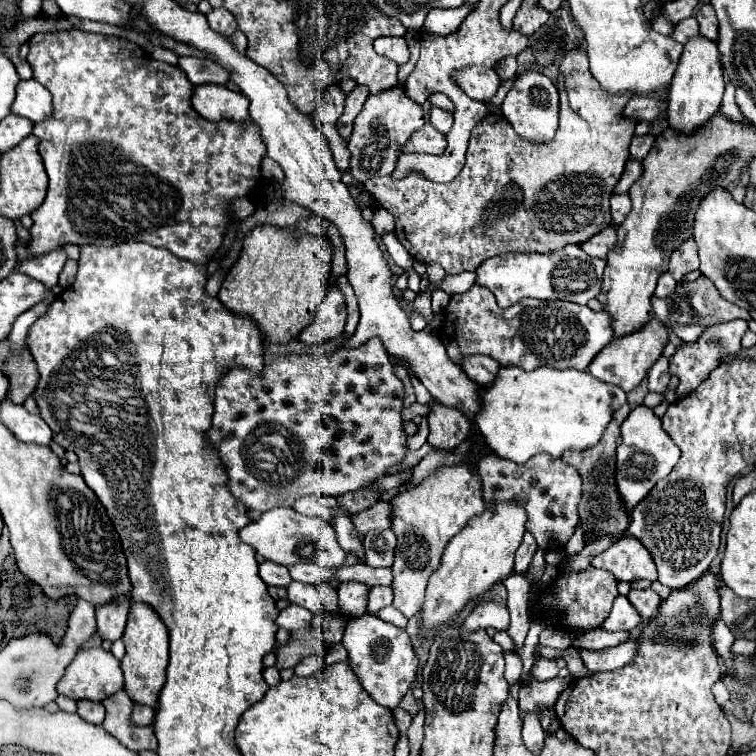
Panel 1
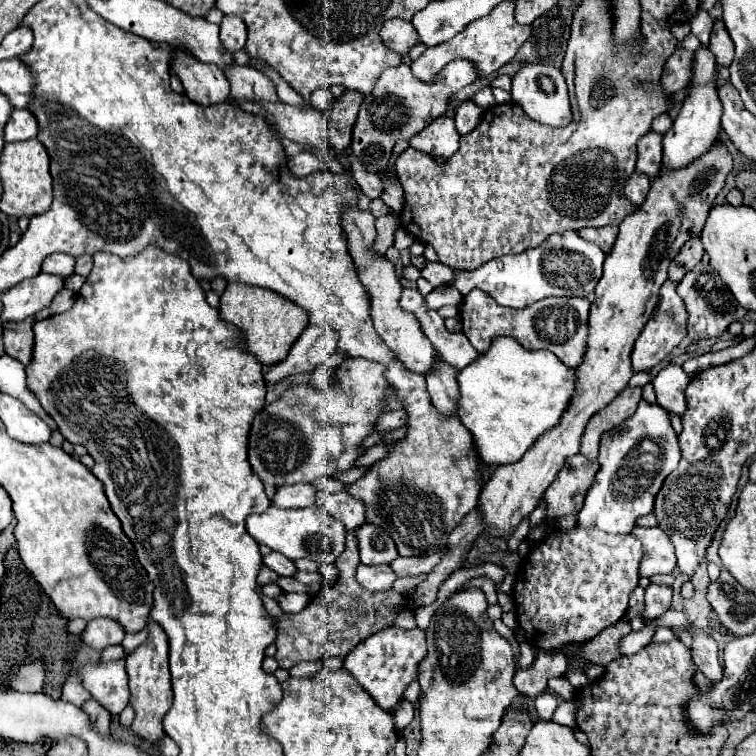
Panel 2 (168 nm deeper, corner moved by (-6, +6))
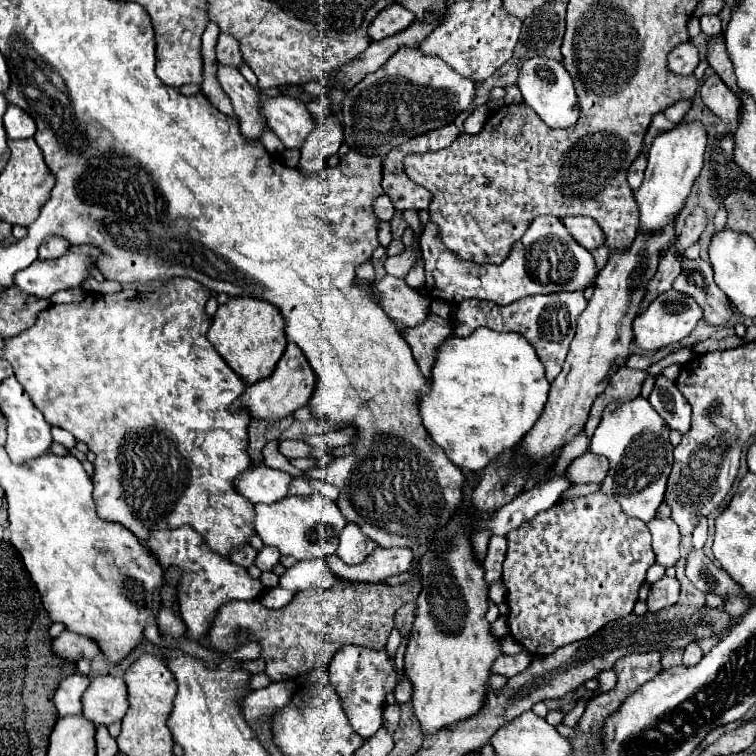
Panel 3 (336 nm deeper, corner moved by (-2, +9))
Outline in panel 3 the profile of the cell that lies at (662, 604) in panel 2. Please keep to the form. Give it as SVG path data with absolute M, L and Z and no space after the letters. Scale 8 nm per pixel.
M663 576L661 580L657 580L655 584L651 584L651 590L649 590L649 598L647 598L647 604L649 604L649 612L657 612L665 606L673 606L679 602L679 580L677 578L669 578L669 576Z

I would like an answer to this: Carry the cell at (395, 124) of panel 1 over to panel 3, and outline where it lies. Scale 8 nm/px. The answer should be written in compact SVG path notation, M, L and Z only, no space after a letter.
M419 46L399 48L395 56L391 56L377 72L365 76L353 90L345 94L341 108L345 144L351 150L357 150L367 156L385 156L391 148L419 134L451 124L457 118L457 114L469 110L473 98L475 98L475 82L471 78L463 78L461 74L457 74L439 56L425 56L421 54Z

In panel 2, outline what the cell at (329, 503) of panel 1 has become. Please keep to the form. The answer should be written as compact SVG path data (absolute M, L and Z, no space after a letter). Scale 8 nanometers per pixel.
M309 483L287 485L287 487L277 489L273 503L279 507L285 507L285 509L289 509L289 507L311 507L317 503L317 489Z

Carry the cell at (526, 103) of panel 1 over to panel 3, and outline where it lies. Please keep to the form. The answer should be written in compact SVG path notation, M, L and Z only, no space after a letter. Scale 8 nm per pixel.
M535 56L535 58L527 60L521 66L517 86L525 98L525 104L531 106L549 128L569 128L577 122L579 102L577 102L577 94L575 94L575 86L573 86L569 72L565 70L565 66L561 62L545 58L545 56Z

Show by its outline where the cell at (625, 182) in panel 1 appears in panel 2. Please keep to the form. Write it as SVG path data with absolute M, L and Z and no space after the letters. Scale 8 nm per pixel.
M647 133L639 143L637 143L637 171L647 173L649 177L655 177L661 169L663 163L663 147L661 147L663 137L657 133Z

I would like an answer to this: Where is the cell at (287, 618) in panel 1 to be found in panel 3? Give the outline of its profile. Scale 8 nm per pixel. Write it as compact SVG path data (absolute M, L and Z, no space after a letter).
M275 586L275 588L269 588L265 590L265 594L259 598L259 602L265 606L265 608L271 608L271 610L277 610L277 608L283 608L291 602L293 594L289 590L283 590L281 586Z

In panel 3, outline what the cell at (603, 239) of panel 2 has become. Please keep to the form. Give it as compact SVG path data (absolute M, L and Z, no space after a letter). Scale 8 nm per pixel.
M567 216L561 220L569 234L575 238L575 242L579 242L583 248L587 250L595 250L603 244L603 232L601 228L595 224L595 220L587 218L587 216Z

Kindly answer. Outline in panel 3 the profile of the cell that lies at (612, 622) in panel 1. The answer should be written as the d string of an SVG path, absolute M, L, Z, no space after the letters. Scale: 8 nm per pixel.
M691 642L691 644L685 648L685 652L683 652L683 664L685 664L685 666L695 666L695 664L701 660L701 656L703 656L703 652L701 652L701 648L697 646L697 642Z

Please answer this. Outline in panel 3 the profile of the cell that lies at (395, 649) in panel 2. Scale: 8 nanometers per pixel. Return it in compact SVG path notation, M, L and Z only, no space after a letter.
M343 646L329 664L329 682L343 702L343 710L361 738L373 736L381 728L385 694L397 684L395 664L387 658L385 650L367 650L361 646Z

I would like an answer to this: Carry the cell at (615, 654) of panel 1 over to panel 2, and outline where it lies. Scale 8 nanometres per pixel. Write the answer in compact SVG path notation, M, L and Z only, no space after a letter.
M659 627L653 635L653 639L649 641L649 645L653 643L667 643L667 641L673 641L673 639L679 639L679 633L673 631L673 629L667 629L667 627Z

